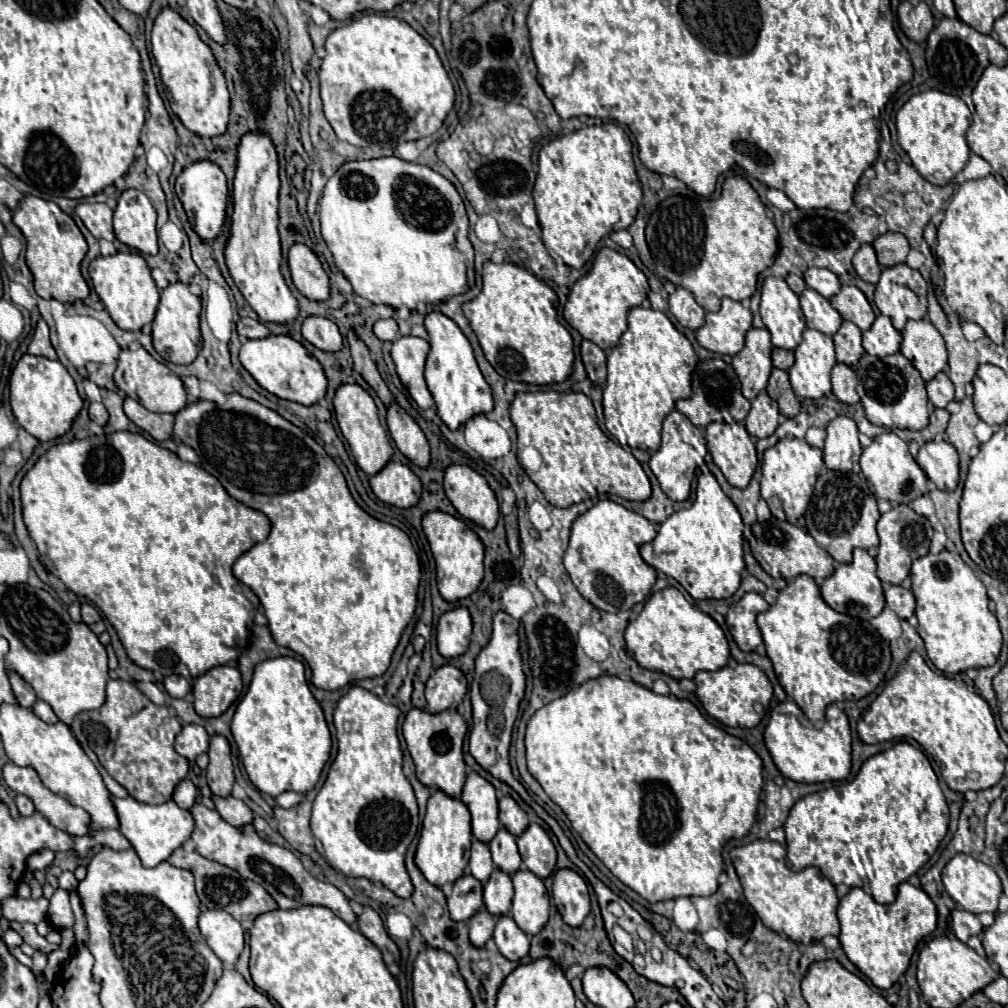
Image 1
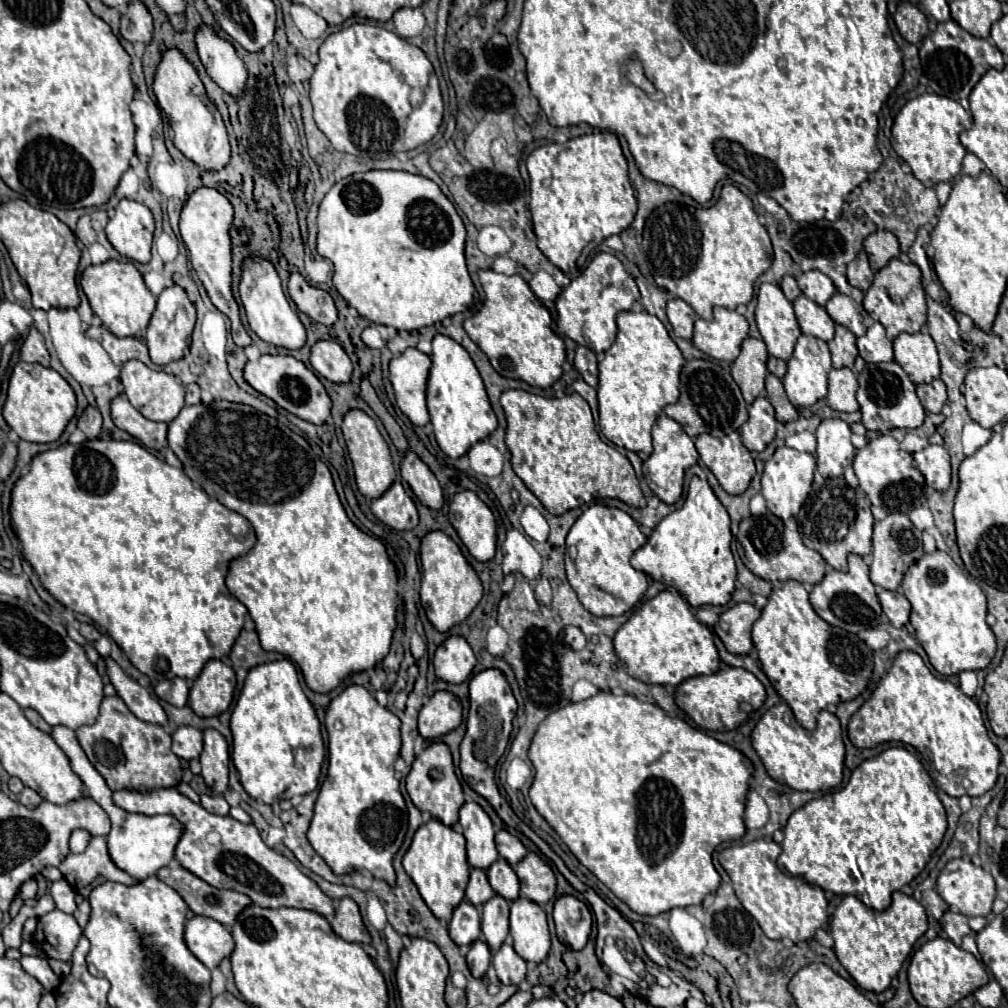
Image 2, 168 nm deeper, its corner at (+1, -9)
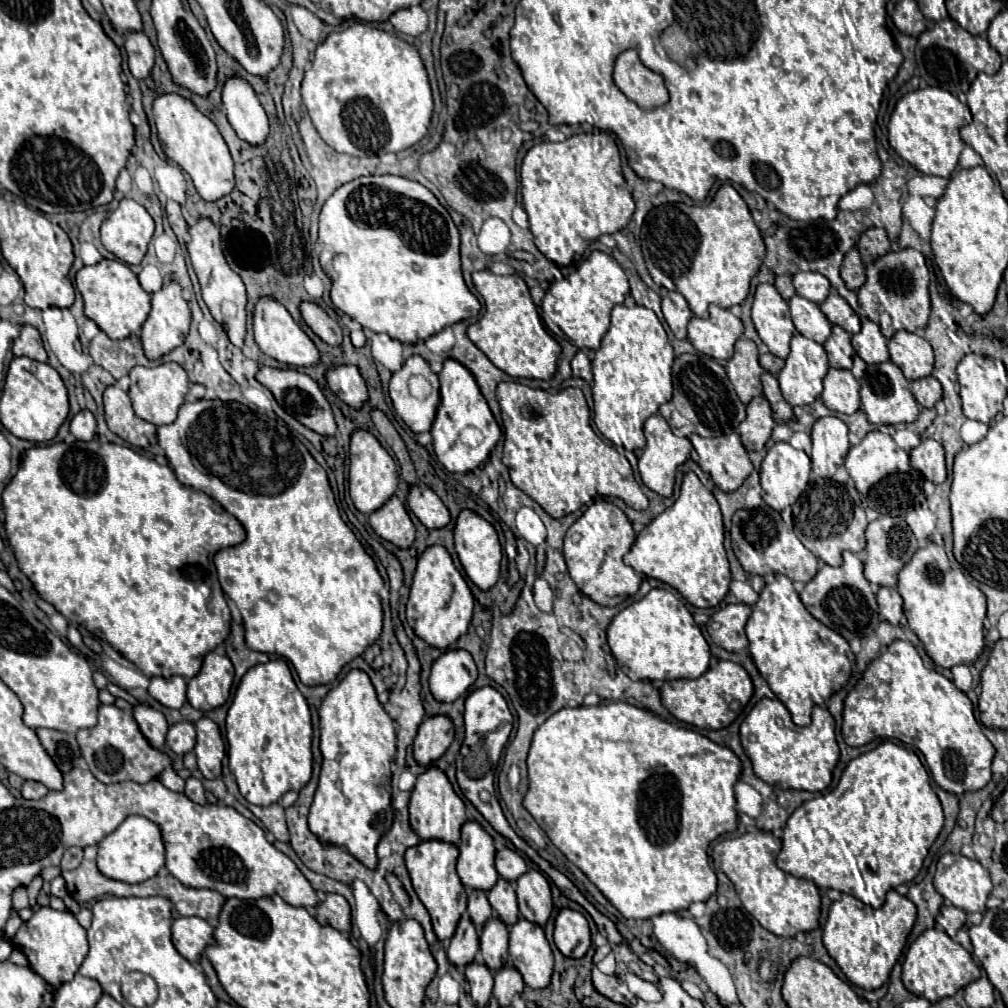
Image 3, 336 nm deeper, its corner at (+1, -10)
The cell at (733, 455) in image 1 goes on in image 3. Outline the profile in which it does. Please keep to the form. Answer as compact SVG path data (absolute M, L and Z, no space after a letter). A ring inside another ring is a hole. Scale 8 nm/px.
M691 434L689 440L699 456L697 464L711 474L715 486L723 492L735 492L753 472L753 464L737 434L717 438Z

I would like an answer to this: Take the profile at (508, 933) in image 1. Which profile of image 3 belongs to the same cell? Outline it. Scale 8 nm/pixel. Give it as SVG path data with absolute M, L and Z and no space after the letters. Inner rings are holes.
M505 964L503 968L493 972L495 978L495 986L493 986L493 996L499 1000L499 1006L507 1006L511 1004L513 994L521 994L525 988L523 976L519 974L519 970L513 964Z

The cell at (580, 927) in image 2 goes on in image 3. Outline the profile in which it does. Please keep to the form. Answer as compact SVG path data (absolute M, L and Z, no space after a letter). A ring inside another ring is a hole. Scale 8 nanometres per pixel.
M563 908L555 918L555 944L569 958L581 958L591 946L589 924L581 912Z

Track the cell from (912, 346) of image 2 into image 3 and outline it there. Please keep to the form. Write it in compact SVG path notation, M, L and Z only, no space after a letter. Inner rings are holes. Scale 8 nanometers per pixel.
M899 330L887 342L887 346L891 352L891 362L895 362L903 370L909 382L931 376L935 358L933 358L933 348L925 338L907 330Z

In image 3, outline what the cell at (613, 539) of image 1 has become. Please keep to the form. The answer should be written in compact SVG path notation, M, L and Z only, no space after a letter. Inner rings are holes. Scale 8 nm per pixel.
M603 500L593 502L583 512L583 516L567 530L563 554L569 576L587 598L601 606L617 606L639 590L645 576L623 562L623 556L631 550L635 538L637 536L629 518L615 504Z

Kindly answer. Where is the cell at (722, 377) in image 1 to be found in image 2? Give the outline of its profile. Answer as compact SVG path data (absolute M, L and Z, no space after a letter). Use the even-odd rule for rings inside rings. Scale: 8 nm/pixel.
M691 359L681 369L679 401L665 407L665 413L681 425L691 425L699 433L709 433L713 437L723 437L747 421L747 403L741 397L737 383L731 373L711 359Z

